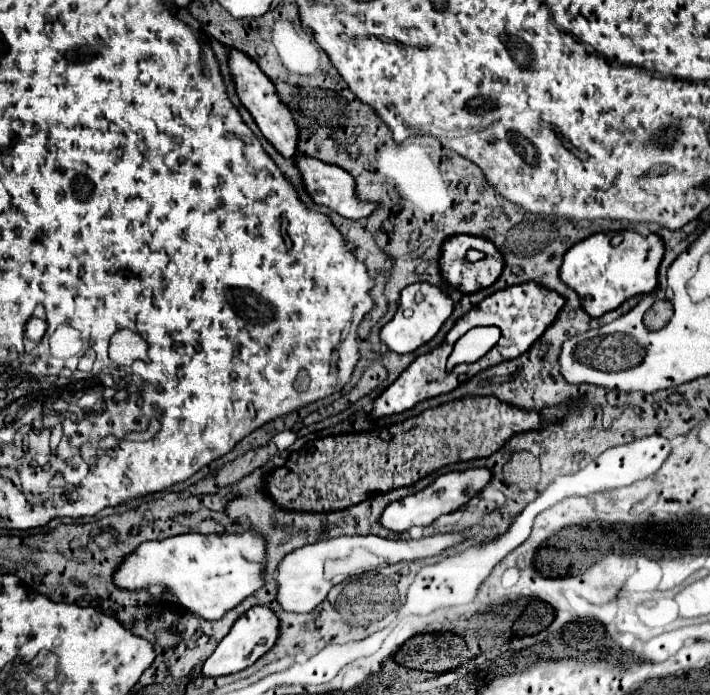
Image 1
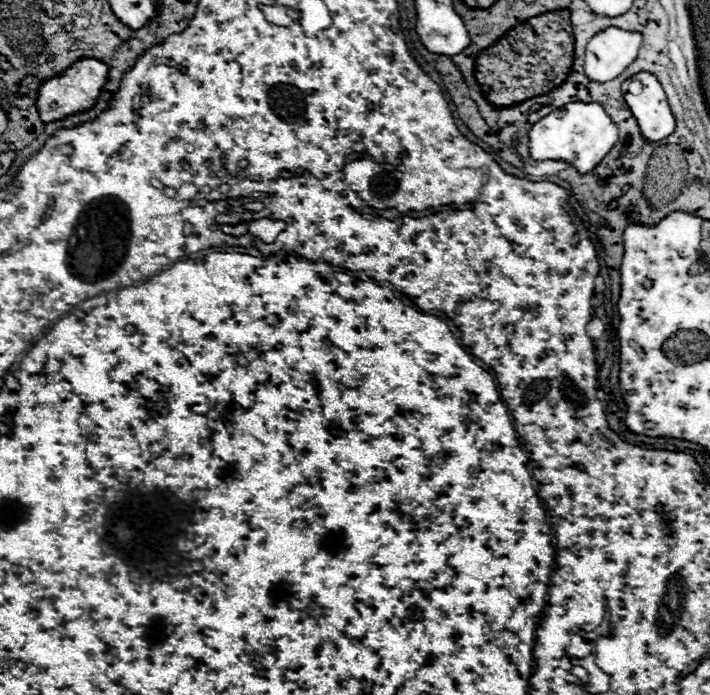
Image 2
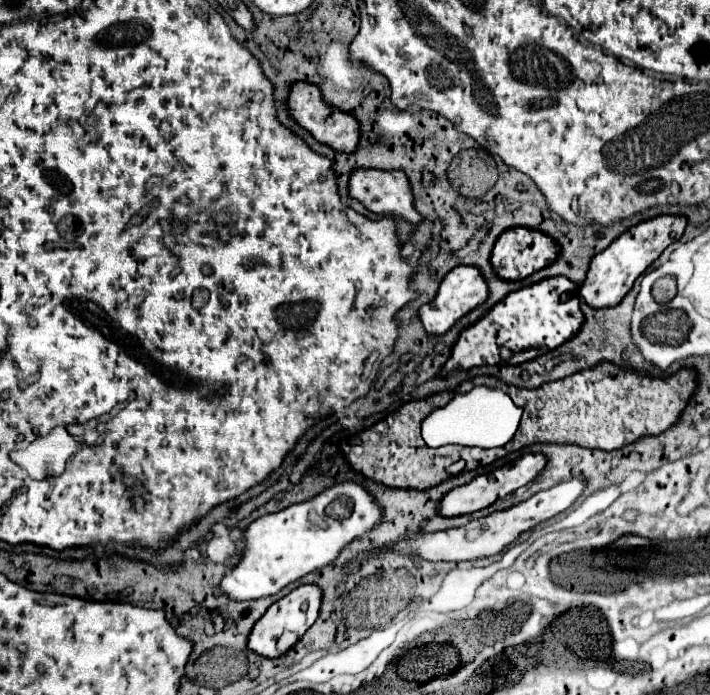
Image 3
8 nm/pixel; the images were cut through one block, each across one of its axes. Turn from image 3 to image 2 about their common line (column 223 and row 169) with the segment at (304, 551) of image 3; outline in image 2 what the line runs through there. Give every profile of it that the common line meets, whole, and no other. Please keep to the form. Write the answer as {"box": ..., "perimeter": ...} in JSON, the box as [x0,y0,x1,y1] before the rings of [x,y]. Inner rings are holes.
{"box":[528,102,618,172],"perimeter":[[[568,102],[544,116],[528,132],[530,156],[534,160],[566,160],[580,172],[588,172],[610,152],[618,140],[618,126],[598,102]]]}

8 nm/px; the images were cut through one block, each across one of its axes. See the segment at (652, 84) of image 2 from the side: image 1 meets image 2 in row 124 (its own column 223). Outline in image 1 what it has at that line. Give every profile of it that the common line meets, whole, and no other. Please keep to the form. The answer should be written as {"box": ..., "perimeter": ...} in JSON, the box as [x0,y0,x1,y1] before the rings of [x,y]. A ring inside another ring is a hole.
{"box":[204,606,280,676],"perimeter":[[[254,606],[246,614],[242,614],[236,624],[232,626],[230,634],[218,644],[214,654],[204,662],[204,674],[206,676],[224,676],[240,672],[248,666],[252,666],[258,658],[262,658],[266,652],[274,648],[280,636],[280,620],[268,606]]]}

